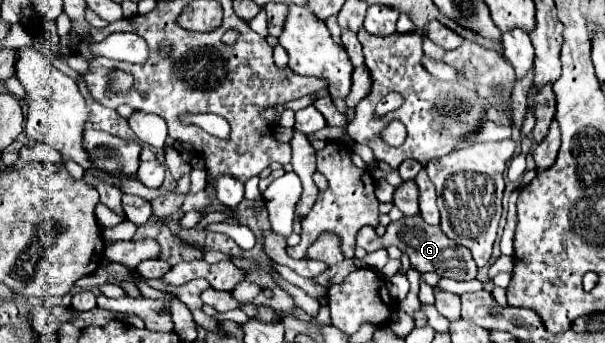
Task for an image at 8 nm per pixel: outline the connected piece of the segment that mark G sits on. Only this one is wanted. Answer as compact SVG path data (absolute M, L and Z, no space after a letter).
M405 216L399 220L399 230L387 230L383 236L383 244L397 246L401 252L409 256L411 266L417 272L437 272L441 278L453 278L453 280L473 280L477 274L477 266L463 246L457 246L453 240L449 240L439 226L429 226L421 216Z

